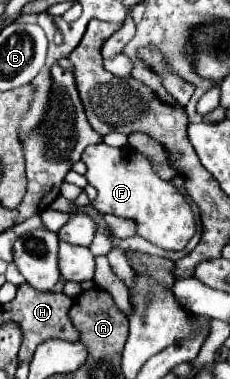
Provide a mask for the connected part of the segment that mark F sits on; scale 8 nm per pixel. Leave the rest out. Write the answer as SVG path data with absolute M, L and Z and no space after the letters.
M100 142L84 150L82 162L88 168L88 184L98 190L98 198L92 202L92 206L102 214L116 214L136 220L138 234L166 250L182 250L196 234L194 212L186 196L176 188L172 180L162 180L154 164L140 156L140 152L134 148L112 148Z

